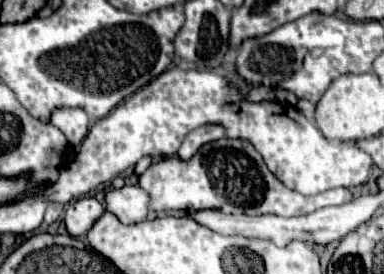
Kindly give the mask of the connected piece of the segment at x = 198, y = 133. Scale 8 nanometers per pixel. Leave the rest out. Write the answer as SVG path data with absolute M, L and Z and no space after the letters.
M207 124L207 126L199 126L195 130L191 130L191 134L187 134L187 138L183 140L181 148L179 148L179 158L183 160L189 160L203 144L207 142L213 142L213 140L219 140L227 134L227 130L223 130L223 126L219 124Z

